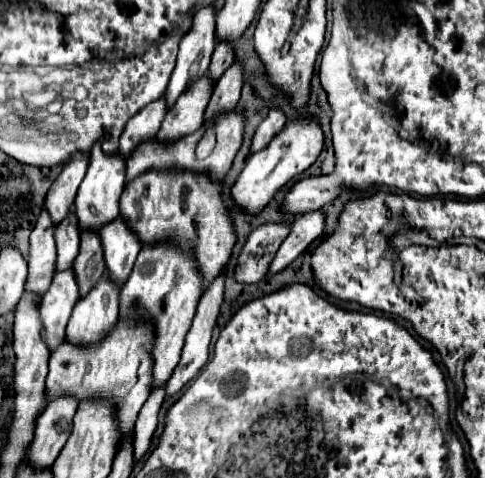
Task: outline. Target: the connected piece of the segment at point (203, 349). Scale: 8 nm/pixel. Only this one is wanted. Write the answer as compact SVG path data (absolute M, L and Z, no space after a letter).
M225 275L217 277L217 279L211 283L211 287L205 291L205 295L201 297L201 301L199 301L199 307L197 307L193 325L191 325L191 329L189 329L189 333L187 333L187 337L185 337L185 345L183 345L183 349L181 349L181 361L179 361L179 365L175 367L171 379L169 379L167 385L165 385L165 401L169 401L173 395L177 395L179 391L183 391L183 389L187 387L187 383L199 375L199 371L203 369L203 365L205 365L207 359L209 359L211 331L213 331L215 319L217 319L217 315L219 315L219 307L221 307L221 303L223 303L223 279L225 279Z

